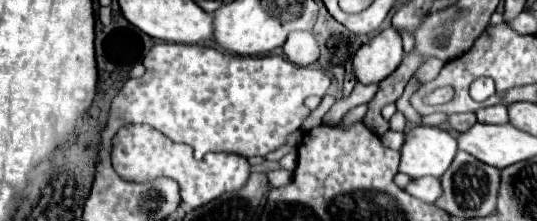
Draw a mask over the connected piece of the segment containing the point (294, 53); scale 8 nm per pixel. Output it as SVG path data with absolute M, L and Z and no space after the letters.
M291 32L283 50L287 58L299 66L309 66L319 58L319 46L311 32Z

